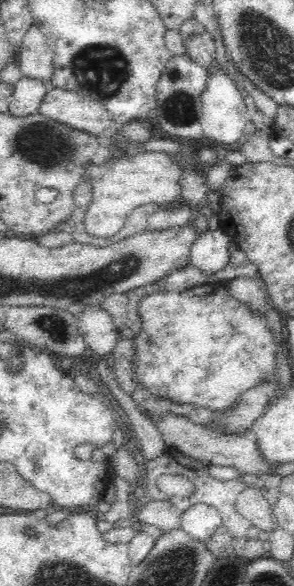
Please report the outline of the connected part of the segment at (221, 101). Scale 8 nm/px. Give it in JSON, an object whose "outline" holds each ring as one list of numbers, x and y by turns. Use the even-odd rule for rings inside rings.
{"outline":[[214,17,217,22,214,33,214,45,216,52,216,59,219,61,217,70,210,74,207,81,206,88,201,96,203,136,216,142,216,144,232,144,238,141,245,129,247,122,250,121,248,115,248,108,244,103,237,86,234,84,232,78,221,70,224,65,228,63,226,56,226,49,222,42,222,36,219,28,219,18]]}

